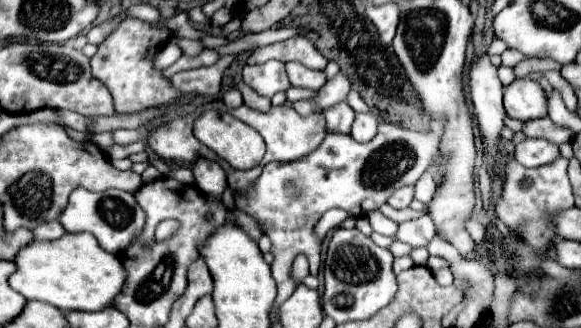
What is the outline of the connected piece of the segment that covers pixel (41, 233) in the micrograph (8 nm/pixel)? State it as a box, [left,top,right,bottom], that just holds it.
[33,221,65,241]

